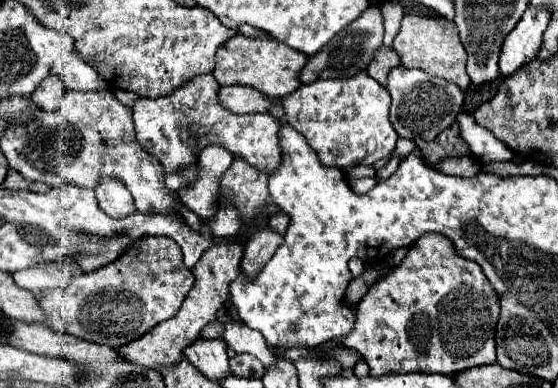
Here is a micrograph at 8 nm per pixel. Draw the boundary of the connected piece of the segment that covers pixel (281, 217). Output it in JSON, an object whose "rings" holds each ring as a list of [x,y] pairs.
{"rings":[[[280,211],[280,213],[276,213],[276,215],[270,219],[270,229],[274,229],[274,231],[280,233],[280,235],[284,235],[286,229],[288,229],[288,223],[290,223],[290,217],[288,217],[284,211]]]}

